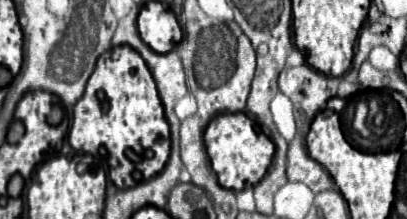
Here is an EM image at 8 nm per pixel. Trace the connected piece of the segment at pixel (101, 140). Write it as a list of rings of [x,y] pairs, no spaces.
[[[115,46],[99,56],[95,70],[87,82],[83,98],[73,108],[73,124],[67,140],[73,150],[81,154],[105,152],[109,164],[109,178],[117,188],[133,188],[135,184],[157,176],[169,158],[169,124],[163,114],[163,106],[157,94],[153,76],[143,58],[131,46]]]

